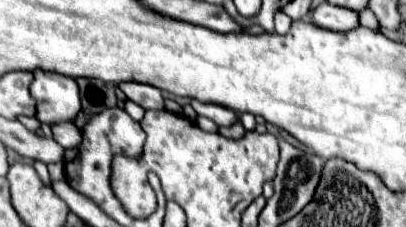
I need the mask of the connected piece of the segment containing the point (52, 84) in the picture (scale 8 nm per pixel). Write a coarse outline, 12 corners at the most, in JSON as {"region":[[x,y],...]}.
{"region":[[34,71],[36,119],[74,121],[80,91],[56,71]]}

